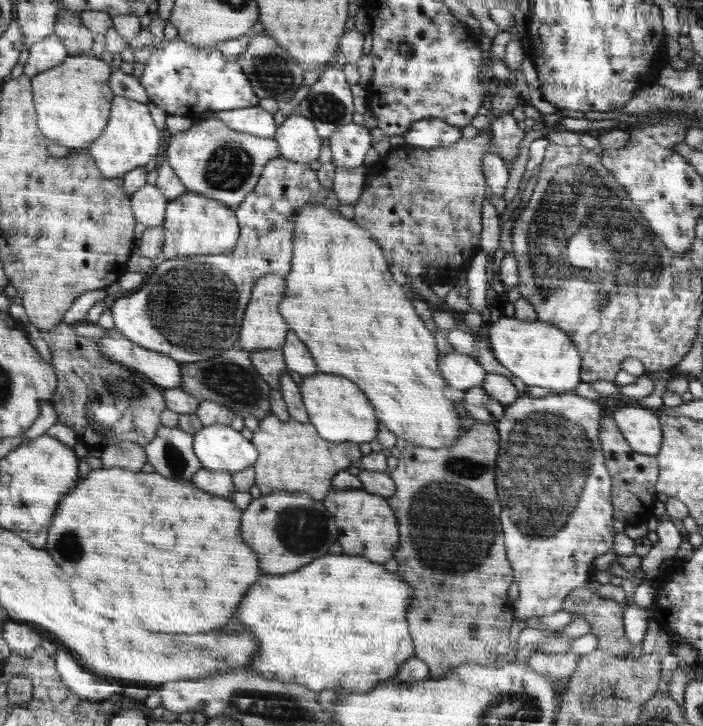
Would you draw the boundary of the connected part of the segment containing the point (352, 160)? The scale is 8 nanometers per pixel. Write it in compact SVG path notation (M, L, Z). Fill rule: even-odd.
M354 121L348 122L331 134L328 144L335 168L354 170L364 165L364 156L372 145L370 130Z

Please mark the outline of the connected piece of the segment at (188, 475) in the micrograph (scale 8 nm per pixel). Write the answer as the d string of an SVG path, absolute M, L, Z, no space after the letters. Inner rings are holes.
M162 425L146 452L156 471L177 481L192 480L192 475L203 467L193 451L193 434L178 426Z

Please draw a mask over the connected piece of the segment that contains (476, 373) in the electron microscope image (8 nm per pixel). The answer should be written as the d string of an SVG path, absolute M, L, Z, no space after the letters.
M458 351L444 354L441 373L449 381L450 386L463 391L474 386L480 387L487 376L484 368L474 358Z

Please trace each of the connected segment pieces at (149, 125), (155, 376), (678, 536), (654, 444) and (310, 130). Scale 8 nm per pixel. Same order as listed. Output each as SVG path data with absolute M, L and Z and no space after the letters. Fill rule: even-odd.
M117 94L113 103L113 118L109 127L89 150L102 172L110 178L128 175L135 168L152 167L152 162L156 161L158 152L162 150L163 131L156 126L148 104Z
M116 326L108 330L101 340L102 352L111 360L142 370L163 389L182 386L180 364L162 351L133 342Z
M658 520L656 528L658 542L642 557L640 569L645 574L640 583L650 583L651 580L659 579L659 566L666 559L675 558L676 552L682 541L687 538L683 530L676 528L671 520Z
M621 407L613 412L612 418L635 450L649 455L657 455L661 451L664 427L649 407Z
M290 115L278 127L274 140L281 148L281 158L286 163L300 165L301 162L316 161L322 148L317 126L305 115Z

